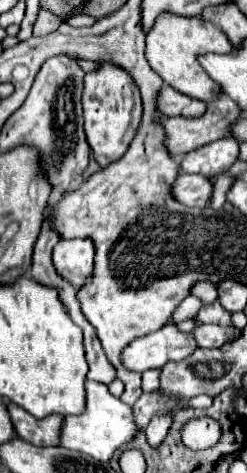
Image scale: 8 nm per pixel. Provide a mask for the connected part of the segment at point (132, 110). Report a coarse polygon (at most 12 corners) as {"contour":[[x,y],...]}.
{"contour":[[116,64],[84,76],[84,130],[96,162],[120,160],[142,96]]}

